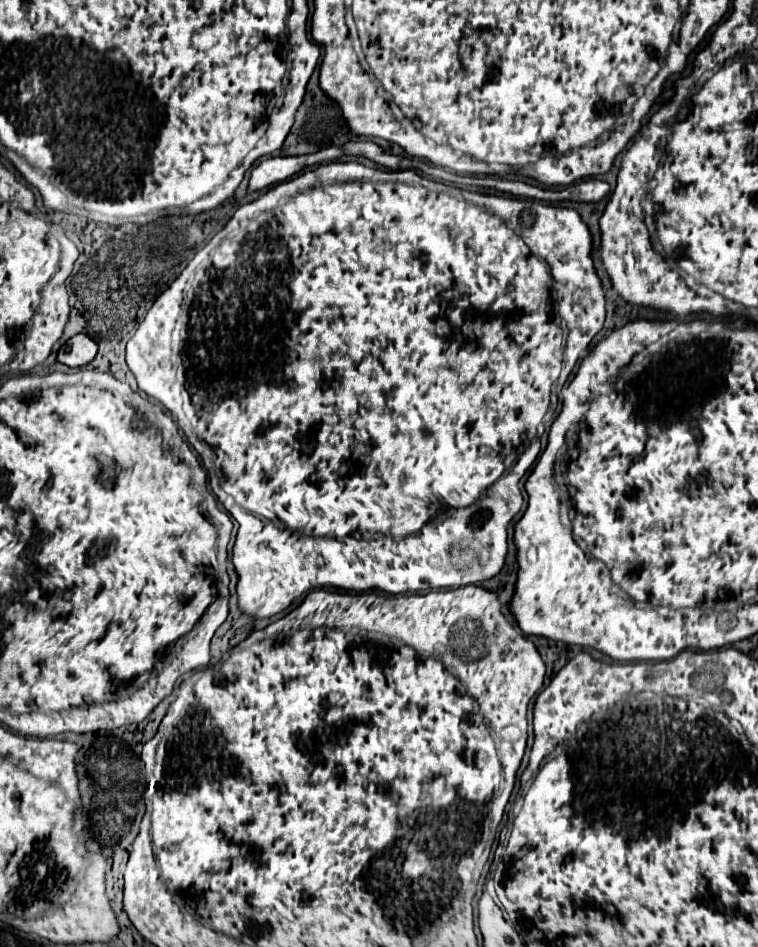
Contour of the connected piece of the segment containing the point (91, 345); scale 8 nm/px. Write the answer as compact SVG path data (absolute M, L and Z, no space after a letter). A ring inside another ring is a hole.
M74 335L70 341L66 341L58 351L58 363L64 363L68 367L82 367L90 363L96 357L98 345L86 335Z

